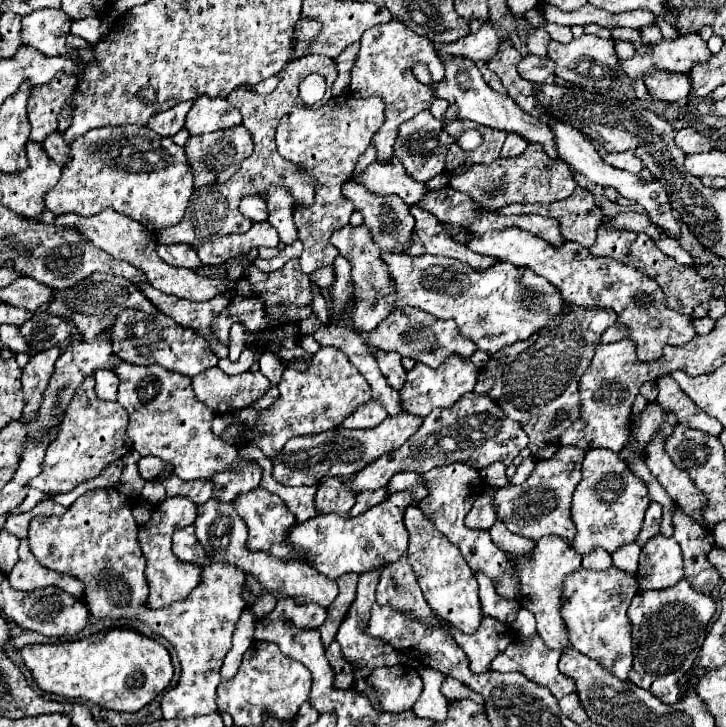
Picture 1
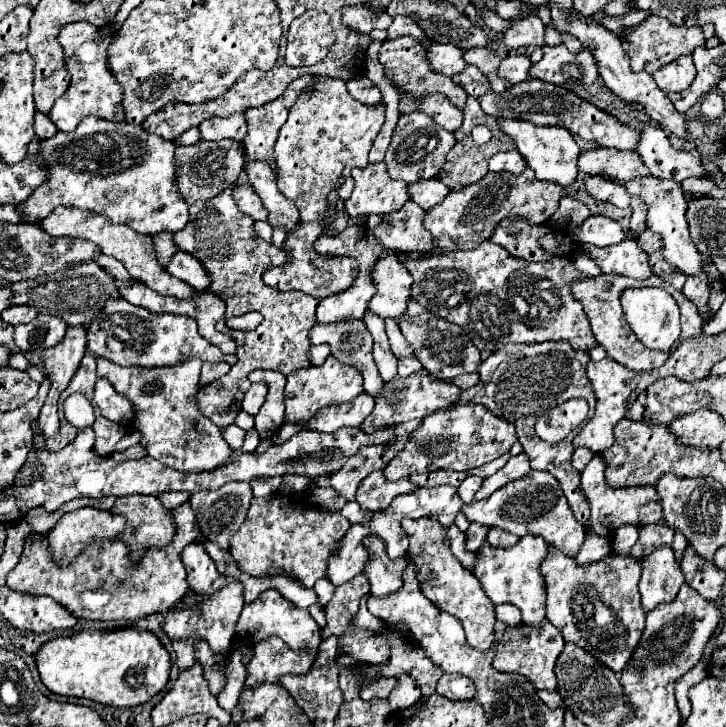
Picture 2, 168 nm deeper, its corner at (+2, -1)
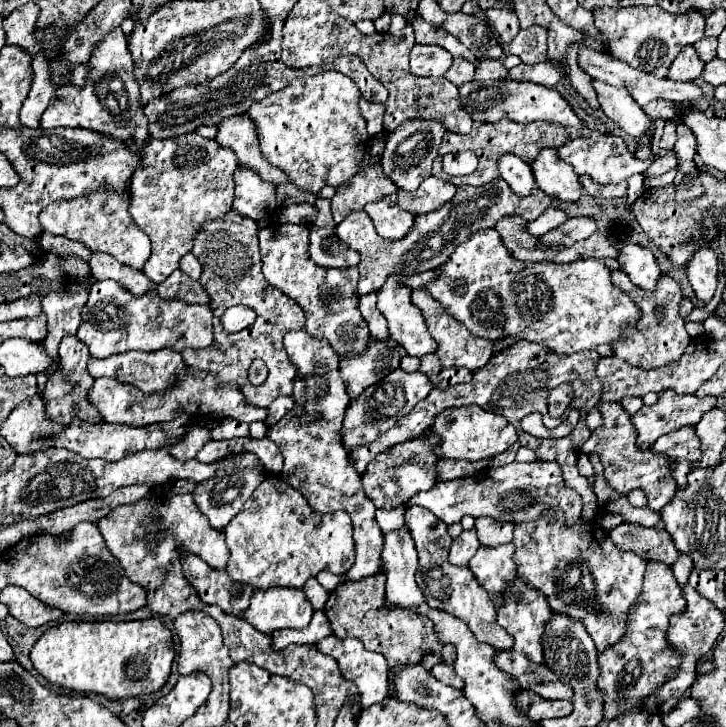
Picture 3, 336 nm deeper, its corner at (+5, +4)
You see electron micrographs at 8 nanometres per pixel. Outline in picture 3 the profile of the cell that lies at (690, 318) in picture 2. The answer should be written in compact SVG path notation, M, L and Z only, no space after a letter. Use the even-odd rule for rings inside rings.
M616 270L616 272L612 272L612 282L618 288L624 288L624 292L628 292L628 296L632 296L632 300L636 300L636 304L640 304L640 308L642 308L642 320L636 326L636 332L632 332L632 336L624 336L624 340L618 340L616 344L612 344L614 354L642 370L652 370L652 368L660 368L664 364L676 362L686 352L686 346L690 342L690 336L684 328L684 320L678 314L682 292L680 292L680 286L676 284L676 280L668 280L668 276L662 276L656 292L644 292L642 288L636 288L622 270ZM656 308L662 310L662 316L656 316Z

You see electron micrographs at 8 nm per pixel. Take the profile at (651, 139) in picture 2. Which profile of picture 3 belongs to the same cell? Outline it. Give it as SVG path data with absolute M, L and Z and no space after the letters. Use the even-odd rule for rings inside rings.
M592 80L592 86L596 90L598 102L602 112L616 122L626 134L630 134L634 140L642 136L644 130L648 130L648 118L644 116L642 108L632 100L626 88L616 88L608 82Z

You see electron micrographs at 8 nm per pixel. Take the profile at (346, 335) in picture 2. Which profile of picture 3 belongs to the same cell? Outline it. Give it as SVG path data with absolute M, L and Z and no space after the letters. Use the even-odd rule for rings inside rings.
M276 224L258 228L262 272L266 280L282 290L288 298L296 300L306 314L306 332L312 336L324 336L336 348L338 356L344 358L348 352L362 352L370 340L368 326L358 310L356 284L358 268L320 268L308 256L310 230L304 224Z

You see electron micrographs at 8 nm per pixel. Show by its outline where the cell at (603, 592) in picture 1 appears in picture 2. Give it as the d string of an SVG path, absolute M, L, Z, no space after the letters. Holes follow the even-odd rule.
M551 547L547 561L543 561L543 577L547 585L547 619L563 633L563 639L585 649L615 673L621 671L631 659L645 625L637 589L641 563L635 557L611 553L595 565L581 567L575 565L575 559Z

